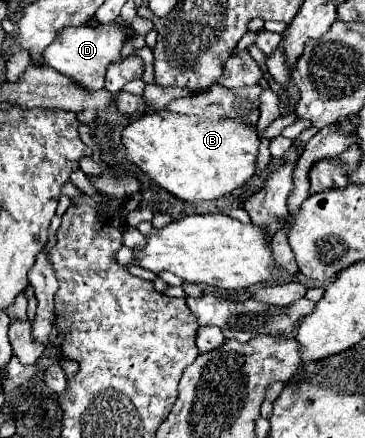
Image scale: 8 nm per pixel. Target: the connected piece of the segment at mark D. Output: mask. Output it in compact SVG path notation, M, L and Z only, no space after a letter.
M116 18L112 24L102 24L98 28L90 26L78 26L78 28L64 28L56 36L56 40L44 50L46 64L56 68L66 78L74 80L78 86L86 88L88 92L96 92L104 88L104 76L110 62L120 60L120 48L128 38L128 30L124 30L124 24L120 18Z

